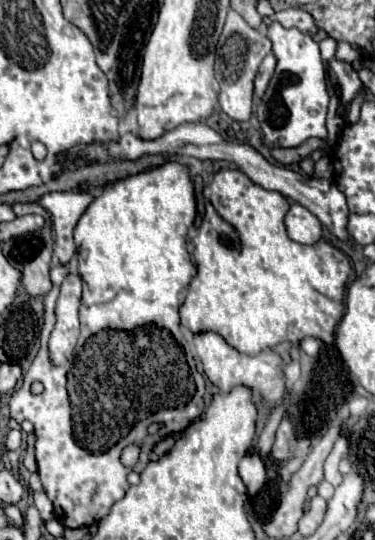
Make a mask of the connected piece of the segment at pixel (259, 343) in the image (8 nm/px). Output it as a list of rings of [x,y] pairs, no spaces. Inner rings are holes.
[[[218,170],[214,180],[204,188],[204,196],[212,204],[206,204],[202,226],[192,240],[196,276],[188,286],[184,304],[180,306],[182,324],[192,332],[218,332],[232,348],[250,356],[264,348],[272,348],[282,340],[300,342],[302,338],[314,336],[322,342],[332,342],[334,328],[344,314],[342,298],[352,272],[348,256],[324,240],[308,246],[290,240],[284,226],[284,214],[290,208],[288,200],[280,192],[260,188],[240,170]]]

